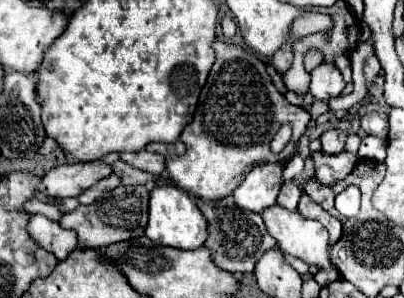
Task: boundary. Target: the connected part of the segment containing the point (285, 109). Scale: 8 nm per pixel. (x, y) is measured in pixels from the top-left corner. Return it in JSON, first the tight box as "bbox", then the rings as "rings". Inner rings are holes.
{"bbox":[166,39,310,199],"rings":[[[216,39],[212,47],[216,51],[216,63],[202,87],[194,119],[180,137],[186,143],[186,153],[166,159],[168,179],[200,199],[226,197],[240,185],[248,167],[258,163],[284,163],[294,153],[296,141],[310,123],[310,113],[286,101],[274,87],[264,61],[252,51],[222,39]],[[282,123],[292,125],[292,139],[282,153],[272,153],[270,141]]]}

